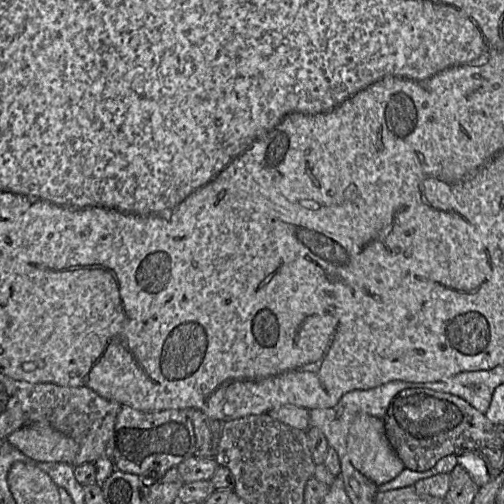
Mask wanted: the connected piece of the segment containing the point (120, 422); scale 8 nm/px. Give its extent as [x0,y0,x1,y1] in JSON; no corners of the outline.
[110,405,196,481]

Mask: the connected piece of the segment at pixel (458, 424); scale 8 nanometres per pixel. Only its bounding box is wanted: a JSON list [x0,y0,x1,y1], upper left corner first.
[383,388,503,471]

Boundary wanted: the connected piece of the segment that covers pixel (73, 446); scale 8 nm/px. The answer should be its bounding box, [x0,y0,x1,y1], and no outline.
[6,423,79,464]

